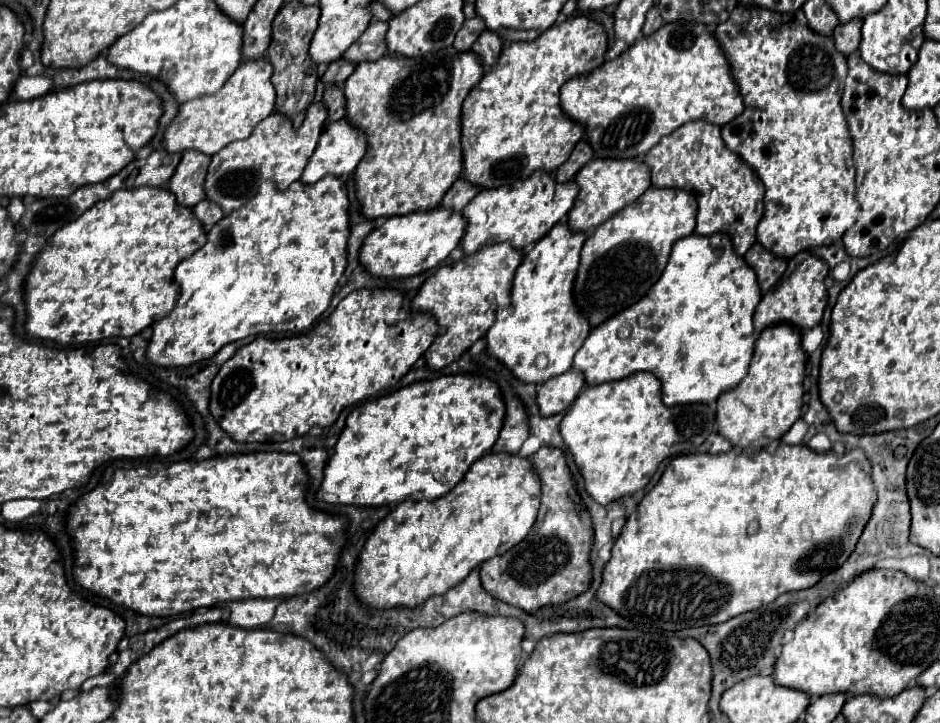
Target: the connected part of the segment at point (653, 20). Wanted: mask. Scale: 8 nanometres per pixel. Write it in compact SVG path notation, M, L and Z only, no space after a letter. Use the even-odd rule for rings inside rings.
M653 6L653 8L647 12L647 20L645 20L645 26L643 26L643 36L651 36L651 34L657 32L661 26L663 26L663 20L661 20L661 16L659 16L659 8Z

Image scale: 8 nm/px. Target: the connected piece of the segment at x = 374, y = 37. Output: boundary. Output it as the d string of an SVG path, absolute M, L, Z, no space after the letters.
M371 22L369 28L357 38L357 42L347 48L343 58L355 66L361 62L379 60L385 54L385 32L387 22Z

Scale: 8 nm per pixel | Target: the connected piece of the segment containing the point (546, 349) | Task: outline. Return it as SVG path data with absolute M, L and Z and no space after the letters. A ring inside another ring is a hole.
M561 222L543 236L533 250L525 254L515 272L509 306L497 310L495 324L485 334L487 354L507 366L523 384L543 384L567 372L573 364L573 356L589 334L589 322L571 300L585 238L585 234L573 234L567 224Z

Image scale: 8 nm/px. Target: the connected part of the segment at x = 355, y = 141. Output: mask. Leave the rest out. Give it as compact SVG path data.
M347 120L329 124L323 130L319 144L313 156L309 158L299 182L315 184L317 180L329 174L331 176L351 174L357 168L359 160L363 158L365 148L367 148L365 134L347 124Z

